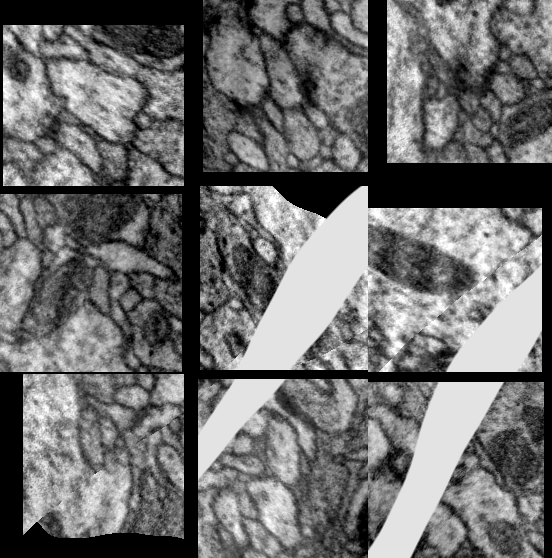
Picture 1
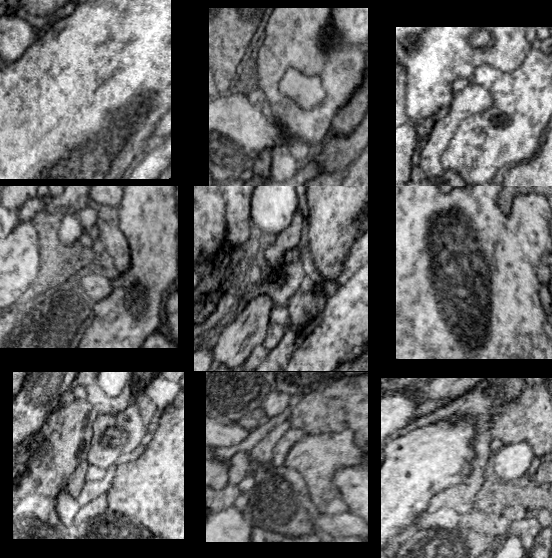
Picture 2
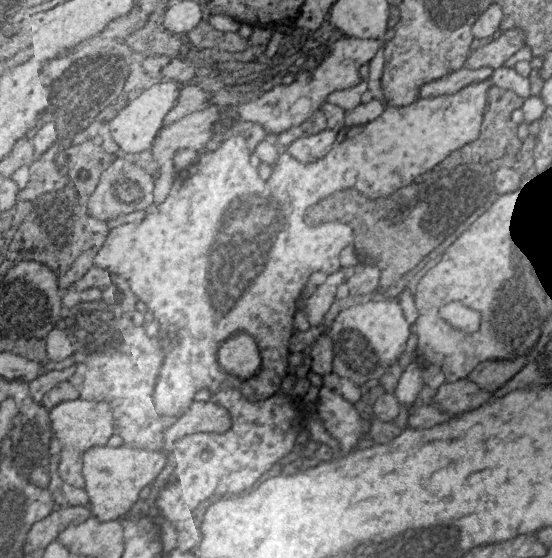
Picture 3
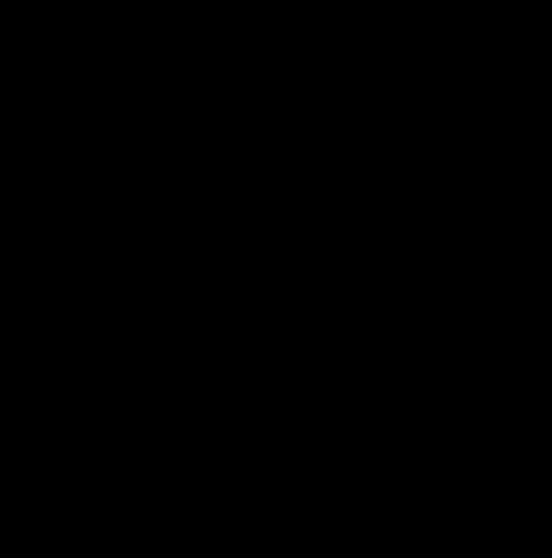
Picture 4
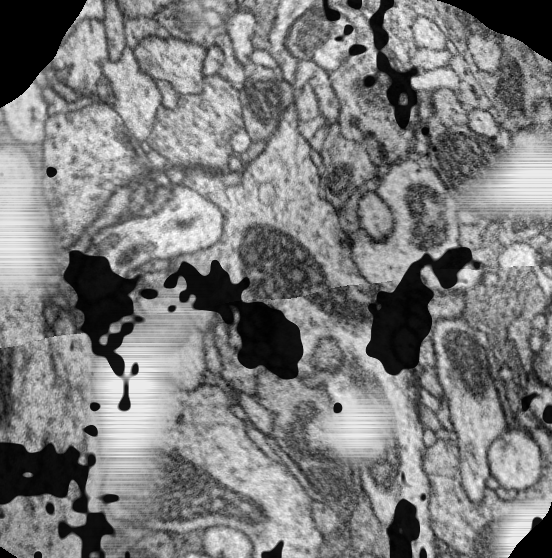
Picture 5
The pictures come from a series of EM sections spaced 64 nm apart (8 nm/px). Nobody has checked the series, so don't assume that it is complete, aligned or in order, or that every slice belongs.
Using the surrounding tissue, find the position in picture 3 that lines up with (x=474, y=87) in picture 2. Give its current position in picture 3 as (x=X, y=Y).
(x=214, y=402)

